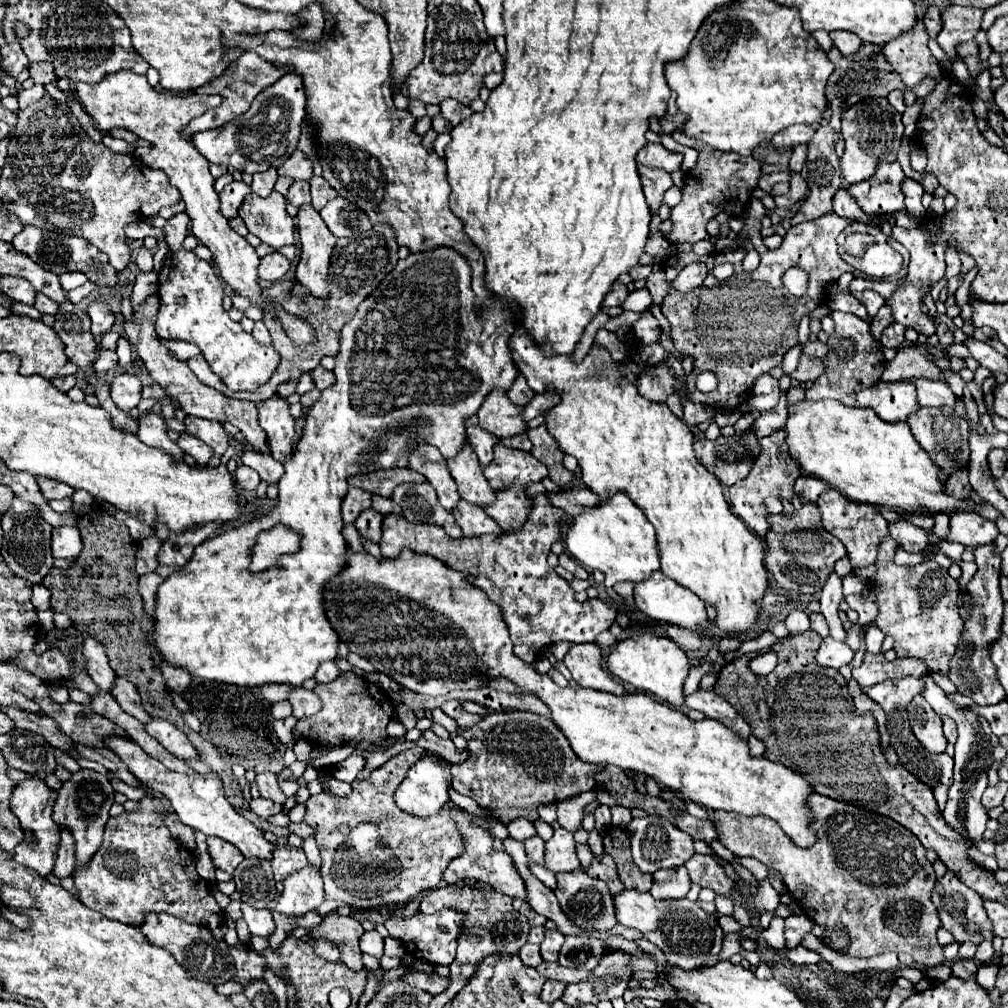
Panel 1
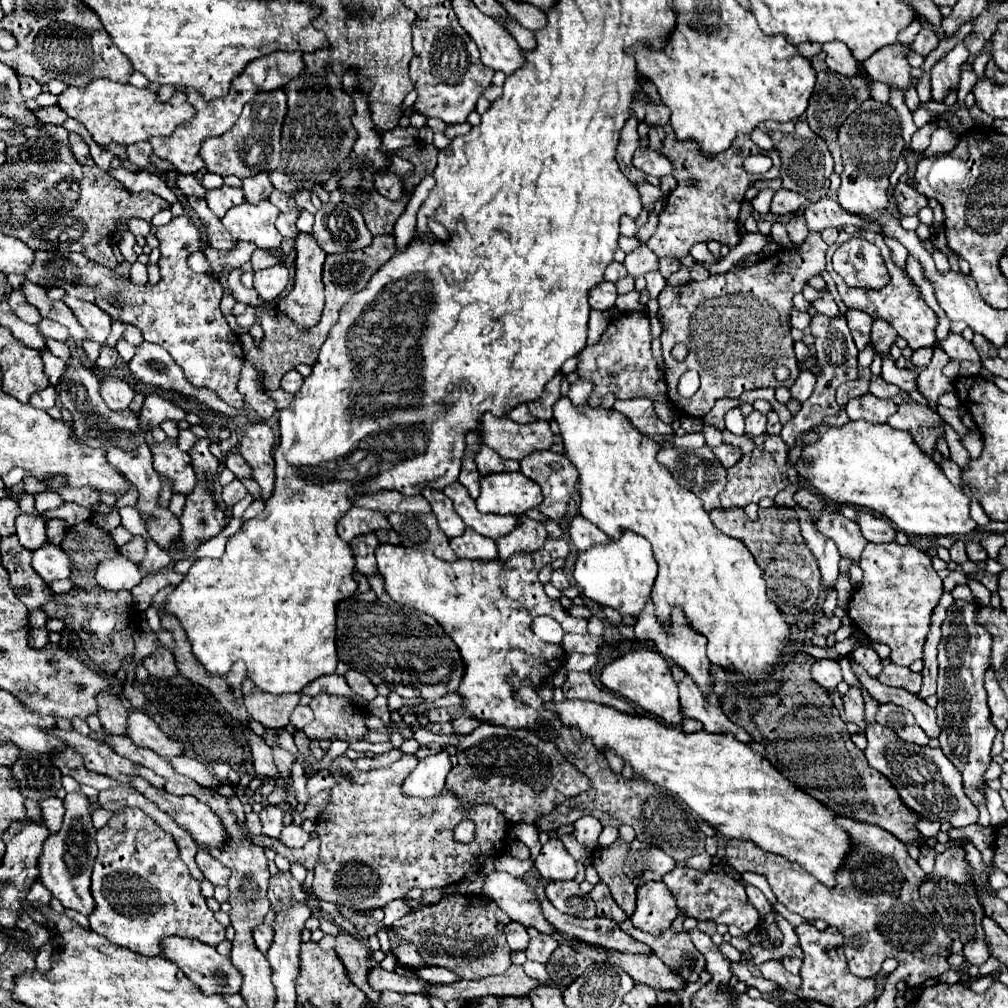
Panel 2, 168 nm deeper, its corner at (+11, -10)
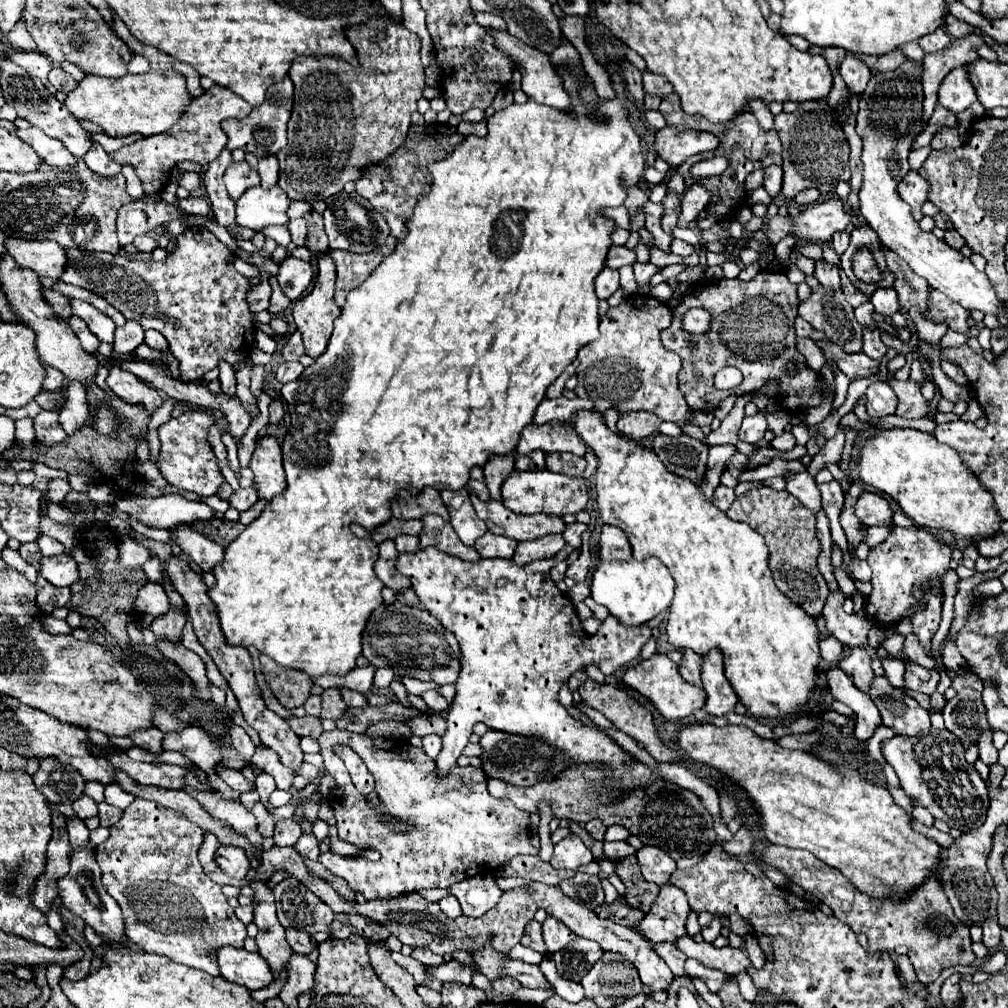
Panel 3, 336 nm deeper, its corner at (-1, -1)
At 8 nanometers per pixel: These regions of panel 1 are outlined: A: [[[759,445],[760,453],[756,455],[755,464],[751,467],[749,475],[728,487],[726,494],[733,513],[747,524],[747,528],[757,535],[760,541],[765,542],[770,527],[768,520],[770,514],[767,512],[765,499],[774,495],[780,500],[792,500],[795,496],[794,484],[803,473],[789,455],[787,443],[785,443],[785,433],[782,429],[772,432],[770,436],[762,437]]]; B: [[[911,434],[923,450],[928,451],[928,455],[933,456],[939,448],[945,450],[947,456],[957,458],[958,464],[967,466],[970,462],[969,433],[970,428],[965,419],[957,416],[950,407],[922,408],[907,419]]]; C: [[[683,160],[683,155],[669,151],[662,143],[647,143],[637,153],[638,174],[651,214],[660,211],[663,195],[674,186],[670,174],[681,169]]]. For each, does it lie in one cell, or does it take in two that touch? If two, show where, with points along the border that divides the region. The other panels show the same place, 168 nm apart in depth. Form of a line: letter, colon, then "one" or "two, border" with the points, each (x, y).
A: one
B: one
C: two, border (638, 165), (658, 167), (669, 174)

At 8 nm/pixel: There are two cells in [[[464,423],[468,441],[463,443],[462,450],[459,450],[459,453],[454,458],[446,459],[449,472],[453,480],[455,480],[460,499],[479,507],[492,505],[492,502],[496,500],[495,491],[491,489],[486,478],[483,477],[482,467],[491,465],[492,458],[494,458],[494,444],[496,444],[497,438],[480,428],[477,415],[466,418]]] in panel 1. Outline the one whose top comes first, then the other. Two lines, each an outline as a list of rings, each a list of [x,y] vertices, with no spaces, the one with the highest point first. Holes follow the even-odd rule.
[[[471,415],[466,418],[464,423],[468,442],[470,442],[472,450],[475,450],[479,464],[481,467],[491,465],[492,458],[494,458],[496,436],[480,428],[477,415]]]
[[[470,442],[463,443],[462,450],[459,450],[454,458],[448,458],[446,461],[460,499],[479,507],[492,505],[496,500],[495,491],[483,477],[482,467]]]

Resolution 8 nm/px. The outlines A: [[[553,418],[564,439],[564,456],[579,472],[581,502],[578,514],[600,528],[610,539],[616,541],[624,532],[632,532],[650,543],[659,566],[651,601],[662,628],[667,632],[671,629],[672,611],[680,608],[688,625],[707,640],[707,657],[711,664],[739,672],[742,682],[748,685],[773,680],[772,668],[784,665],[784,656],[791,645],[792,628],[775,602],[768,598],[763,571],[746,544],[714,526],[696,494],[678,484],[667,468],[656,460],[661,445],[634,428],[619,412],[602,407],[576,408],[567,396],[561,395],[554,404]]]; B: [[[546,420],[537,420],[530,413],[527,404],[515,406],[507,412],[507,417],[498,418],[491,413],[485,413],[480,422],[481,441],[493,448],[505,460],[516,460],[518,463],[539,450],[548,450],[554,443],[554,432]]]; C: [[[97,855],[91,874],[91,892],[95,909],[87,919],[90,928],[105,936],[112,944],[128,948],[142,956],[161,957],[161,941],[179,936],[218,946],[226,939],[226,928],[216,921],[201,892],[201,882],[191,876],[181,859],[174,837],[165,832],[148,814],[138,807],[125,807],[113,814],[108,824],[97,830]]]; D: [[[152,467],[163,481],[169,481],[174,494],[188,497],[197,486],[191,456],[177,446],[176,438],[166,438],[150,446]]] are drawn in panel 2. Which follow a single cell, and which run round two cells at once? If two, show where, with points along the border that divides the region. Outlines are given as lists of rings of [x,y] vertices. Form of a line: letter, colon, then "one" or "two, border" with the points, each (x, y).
A: one
B: two, border (507, 417), (519, 423), (529, 423), (537, 420)
C: one
D: one

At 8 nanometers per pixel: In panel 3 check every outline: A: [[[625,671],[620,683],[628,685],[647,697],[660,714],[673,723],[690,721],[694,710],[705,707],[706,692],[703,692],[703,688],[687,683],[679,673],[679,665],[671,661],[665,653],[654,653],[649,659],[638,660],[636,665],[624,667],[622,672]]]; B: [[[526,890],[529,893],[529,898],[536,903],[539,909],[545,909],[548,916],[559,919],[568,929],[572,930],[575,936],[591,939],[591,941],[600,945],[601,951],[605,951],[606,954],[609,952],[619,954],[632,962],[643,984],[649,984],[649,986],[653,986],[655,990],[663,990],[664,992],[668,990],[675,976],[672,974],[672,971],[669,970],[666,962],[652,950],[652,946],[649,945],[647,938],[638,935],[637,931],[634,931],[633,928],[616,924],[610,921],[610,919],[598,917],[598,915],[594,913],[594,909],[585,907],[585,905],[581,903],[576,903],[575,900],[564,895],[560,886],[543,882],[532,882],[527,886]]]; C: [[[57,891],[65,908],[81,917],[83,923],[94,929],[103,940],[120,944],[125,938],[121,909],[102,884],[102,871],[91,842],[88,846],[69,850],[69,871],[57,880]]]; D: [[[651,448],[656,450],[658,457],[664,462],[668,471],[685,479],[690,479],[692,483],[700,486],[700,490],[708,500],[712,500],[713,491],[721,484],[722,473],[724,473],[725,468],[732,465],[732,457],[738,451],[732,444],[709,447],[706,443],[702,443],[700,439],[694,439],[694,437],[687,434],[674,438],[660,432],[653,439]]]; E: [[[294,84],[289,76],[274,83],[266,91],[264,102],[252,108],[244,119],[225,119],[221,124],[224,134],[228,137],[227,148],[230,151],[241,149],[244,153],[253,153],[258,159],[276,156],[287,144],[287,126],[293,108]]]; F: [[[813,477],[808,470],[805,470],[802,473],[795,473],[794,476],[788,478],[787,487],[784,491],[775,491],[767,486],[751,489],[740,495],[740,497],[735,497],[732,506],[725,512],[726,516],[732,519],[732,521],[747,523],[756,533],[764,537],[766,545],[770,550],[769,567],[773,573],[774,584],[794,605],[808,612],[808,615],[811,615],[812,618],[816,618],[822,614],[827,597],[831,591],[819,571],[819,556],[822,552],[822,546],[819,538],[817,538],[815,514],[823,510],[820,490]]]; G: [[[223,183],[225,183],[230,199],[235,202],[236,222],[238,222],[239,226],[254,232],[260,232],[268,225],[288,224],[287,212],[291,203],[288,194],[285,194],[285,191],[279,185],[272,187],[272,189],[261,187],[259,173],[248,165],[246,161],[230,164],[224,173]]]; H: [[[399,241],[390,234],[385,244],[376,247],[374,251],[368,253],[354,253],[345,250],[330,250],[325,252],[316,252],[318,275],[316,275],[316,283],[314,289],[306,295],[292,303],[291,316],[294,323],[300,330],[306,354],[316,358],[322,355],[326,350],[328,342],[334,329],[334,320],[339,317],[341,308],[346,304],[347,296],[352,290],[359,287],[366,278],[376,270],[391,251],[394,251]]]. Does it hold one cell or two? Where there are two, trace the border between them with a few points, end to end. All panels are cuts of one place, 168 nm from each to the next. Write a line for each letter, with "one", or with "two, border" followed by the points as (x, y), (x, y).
A: one
B: one
C: one
D: two, border (710, 447), (704, 478), (700, 486)
E: one
F: two, border (786, 490), (793, 494), (814, 514)
G: two, border (260, 186), (251, 186), (235, 202)
H: two, border (330, 251), (336, 273), (333, 299), (340, 308)

